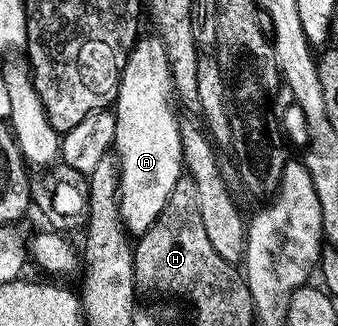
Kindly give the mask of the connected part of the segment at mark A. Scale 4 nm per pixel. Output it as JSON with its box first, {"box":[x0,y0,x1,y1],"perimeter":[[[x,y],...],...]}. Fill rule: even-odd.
{"box":[114,37,186,237],"perimeter":[[[151,37],[152,39],[141,38],[137,42],[136,47],[132,50],[132,56],[130,61],[126,65],[126,73],[122,77],[122,85],[120,86],[120,92],[116,98],[114,104],[114,114],[117,121],[117,133],[114,146],[115,154],[119,158],[120,165],[120,213],[121,221],[124,225],[124,229],[132,237],[141,237],[151,229],[151,226],[158,221],[158,217],[162,217],[162,209],[166,209],[166,205],[170,201],[170,197],[174,193],[174,189],[178,185],[180,179],[185,178],[186,168],[184,166],[184,150],[182,149],[182,133],[180,132],[182,126],[182,120],[176,116],[176,107],[172,104],[172,97],[174,101],[174,82],[172,79],[172,66],[168,60],[168,54],[166,53],[166,45],[158,37]]]}

